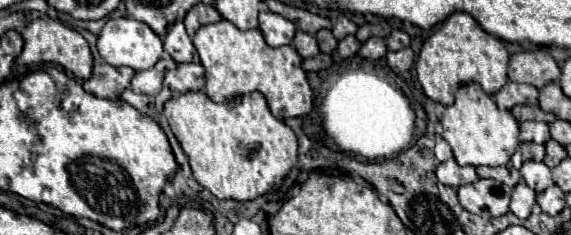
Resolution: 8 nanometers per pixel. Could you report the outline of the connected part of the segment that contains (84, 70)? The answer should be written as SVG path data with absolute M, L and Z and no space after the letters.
M49 17L45 19L35 19L31 25L25 27L21 33L23 37L23 53L17 57L17 65L39 65L39 63L57 63L65 71L73 73L77 79L89 79L91 69L93 69L93 57L89 51L87 41L73 29L61 25L59 21L53 21Z

